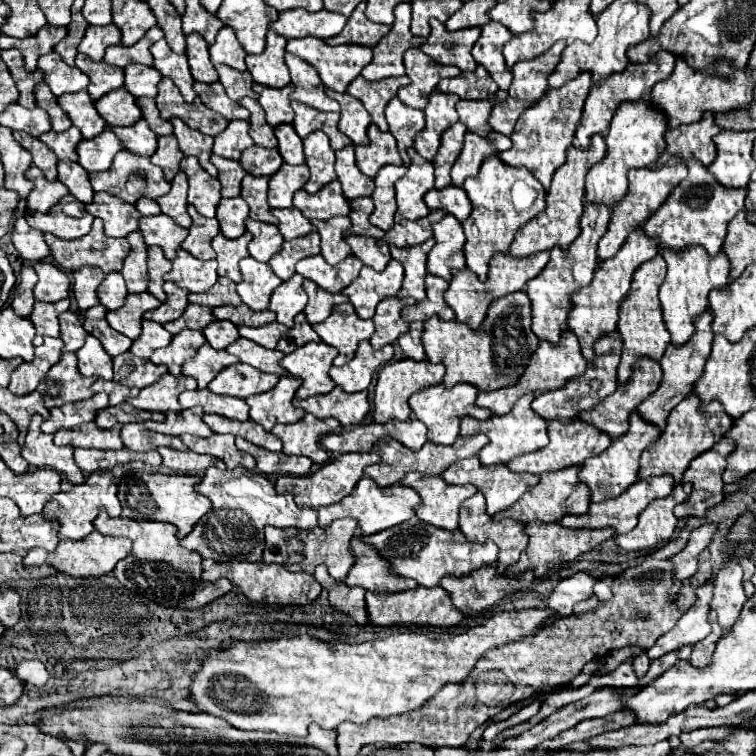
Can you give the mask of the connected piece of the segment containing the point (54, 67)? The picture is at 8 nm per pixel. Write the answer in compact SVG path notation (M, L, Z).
M55 51L39 57L39 69L43 71L43 81L49 85L55 97L83 91L89 85L89 77L85 77L77 67L65 65Z

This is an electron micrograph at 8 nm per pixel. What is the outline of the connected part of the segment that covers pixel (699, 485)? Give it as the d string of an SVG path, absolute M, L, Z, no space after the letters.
M721 439L713 449L695 457L683 475L683 481L693 485L693 493L675 507L677 517L703 517L709 507L723 501L723 469L725 459L733 451L733 441Z

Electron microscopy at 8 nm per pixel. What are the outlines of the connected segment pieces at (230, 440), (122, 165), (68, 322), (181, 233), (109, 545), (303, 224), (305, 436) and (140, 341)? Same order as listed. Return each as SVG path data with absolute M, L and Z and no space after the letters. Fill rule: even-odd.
M215 433L213 437L207 437L207 439L193 437L193 435L183 435L181 439L195 453L205 453L205 455L223 459L229 469L235 469L239 465L245 467L245 469L255 467L255 459L235 447L235 437L233 435L217 435Z
M119 151L113 159L109 171L89 173L93 191L107 191L129 203L141 197L157 199L169 193L171 185L163 179L161 169L157 169L149 157L133 157L133 153Z
M65 311L61 313L59 321L61 321L61 339L63 339L63 351L77 351L83 347L85 343L85 335L87 331L83 329L83 313L73 313L73 311Z
M159 213L155 217L141 217L139 231L141 231L145 243L161 247L167 259L173 259L177 255L177 249L181 247L181 243L187 237L187 229L177 227L177 223L163 213Z
M93 531L89 537L81 539L81 541L71 541L71 539L63 539L59 541L57 549L53 553L47 553L45 549L31 549L25 555L25 565L53 565L57 571L73 575L73 577L103 577L107 573L111 573L115 569L115 565L125 559L131 553L131 541L129 539L121 539L121 537L109 537L109 535L101 535L99 531Z
M287 207L287 209L271 209L271 213L279 219L279 231L281 235L289 239L297 239L301 235L307 235L313 231L313 225L309 219L303 217L303 213L297 207Z
M305 415L301 421L289 423L289 425L275 425L273 435L277 435L283 441L283 453L287 455L305 455L313 463L327 463L329 453L321 445L321 437L325 433L331 433L339 427L339 421L329 419L317 419L313 415Z
M143 319L143 333L133 341L131 353L141 359L149 359L155 349L169 345L171 339L173 339L173 335L163 325Z

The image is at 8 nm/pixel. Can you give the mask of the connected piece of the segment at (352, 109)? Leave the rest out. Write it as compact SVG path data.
M327 89L327 95L333 97L335 101L339 101L339 105L341 105L339 131L343 135L347 135L353 141L353 145L369 145L367 127L371 123L371 117L363 109L363 103L349 93L337 93L331 89Z

